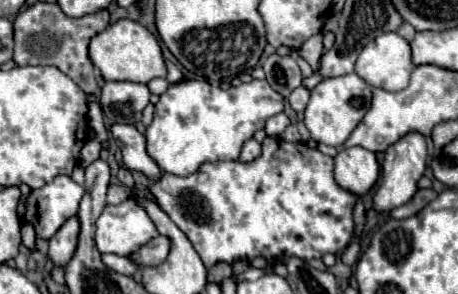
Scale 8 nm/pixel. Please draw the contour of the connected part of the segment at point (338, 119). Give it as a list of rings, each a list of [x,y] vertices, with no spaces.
[[[357,73],[321,81],[311,91],[311,99],[305,109],[305,119],[303,119],[311,137],[317,143],[325,143],[325,145],[333,145],[333,147],[343,145],[347,141],[347,137],[351,135],[351,131],[357,127],[357,123],[367,113],[367,109],[371,105],[371,91],[373,91],[373,87],[367,85]]]

